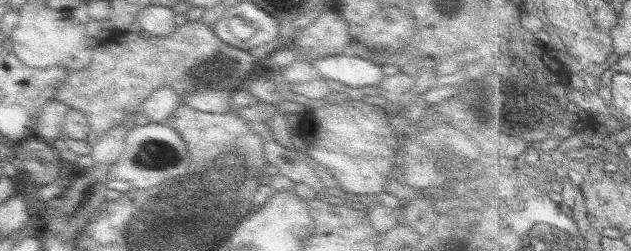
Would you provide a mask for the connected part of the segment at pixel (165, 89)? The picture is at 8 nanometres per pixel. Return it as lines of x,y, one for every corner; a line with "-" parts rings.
159,86
143,103
141,116
148,118
150,123
168,123
180,106
181,97
172,86

